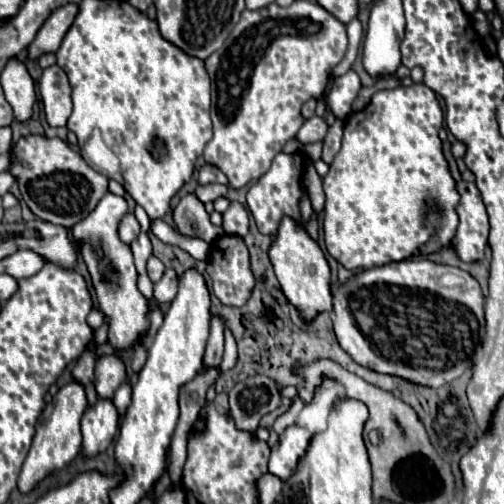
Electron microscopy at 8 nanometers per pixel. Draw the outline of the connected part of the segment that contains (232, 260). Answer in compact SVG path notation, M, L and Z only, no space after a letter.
M224 234L211 246L207 272L213 280L213 292L223 304L243 306L255 286L250 256L241 237Z

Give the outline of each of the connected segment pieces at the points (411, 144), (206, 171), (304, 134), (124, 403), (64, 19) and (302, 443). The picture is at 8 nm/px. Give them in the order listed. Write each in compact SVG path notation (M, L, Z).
M423 84L379 90L363 110L353 112L345 120L343 146L323 178L325 246L345 268L373 268L393 260L403 260L411 254L437 252L451 244L451 234L455 234L459 222L455 214L459 194L441 152L441 126L443 112L439 100L435 92Z
M205 164L205 166L199 170L197 184L199 184L199 186L205 186L205 184L211 184L211 182L227 184L227 176L225 176L219 168L215 168L215 166L211 166L211 164Z
M313 116L301 126L301 130L297 132L297 140L301 140L303 144L315 144L321 142L325 134L327 134L327 122L319 116Z
M123 384L123 386L115 392L113 402L115 402L115 406L117 406L119 414L123 416L123 412L125 412L125 410L127 410L127 406L131 404L131 386L129 386L129 384Z
M67 4L61 6L59 10L53 10L51 16L39 28L35 40L27 46L27 60L37 60L43 54L57 52L75 14L77 14L77 4Z
M289 426L281 436L279 442L271 448L271 458L269 458L269 472L279 476L281 480L287 480L299 458L305 454L307 442L311 440L311 432L303 426Z

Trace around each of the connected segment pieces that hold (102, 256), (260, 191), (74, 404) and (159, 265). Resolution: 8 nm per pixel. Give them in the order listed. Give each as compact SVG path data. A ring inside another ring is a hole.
M107 192L99 200L97 208L87 218L83 218L81 224L73 226L75 238L83 242L83 260L93 278L99 310L103 310L103 314L111 318L109 342L117 352L133 346L149 328L147 300L137 290L137 272L131 250L129 246L123 246L123 242L119 242L119 236L115 234L115 226L119 224L119 218L123 218L123 214L127 214L125 198Z
M277 154L275 160L271 162L271 168L249 188L247 192L247 208L253 214L253 218L257 220L257 228L263 234L275 236L279 222L283 216L291 216L291 218L299 218L299 196L301 196L301 176L303 176L303 168L305 168L305 154Z
M69 382L63 388L59 388L57 396L53 398L51 404L47 404L47 408L43 410L43 414L37 420L37 432L33 436L33 444L31 450L23 462L21 474L19 474L19 482L17 488L21 492L31 492L33 486L43 480L49 472L63 468L65 464L69 464L81 450L81 416L87 408L87 396L85 396L85 388L79 382Z
M151 256L151 258L147 260L147 274L149 274L151 282L157 282L157 280L161 280L163 272L165 272L165 266L163 266L163 262L161 262L159 258Z

